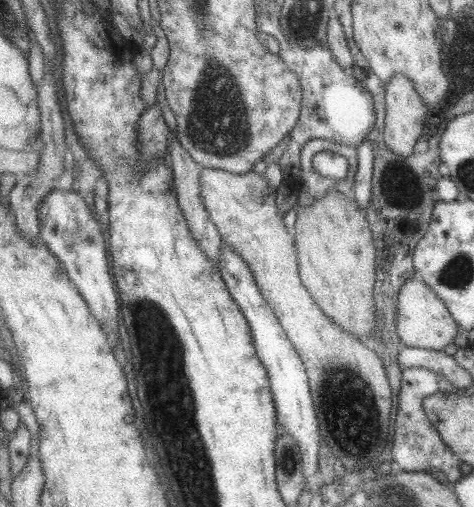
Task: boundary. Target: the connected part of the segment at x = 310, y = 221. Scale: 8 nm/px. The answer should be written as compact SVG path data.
M329 191L310 206L297 205L294 225L300 276L313 299L335 323L363 341L376 325L377 247L372 224L357 200Z

